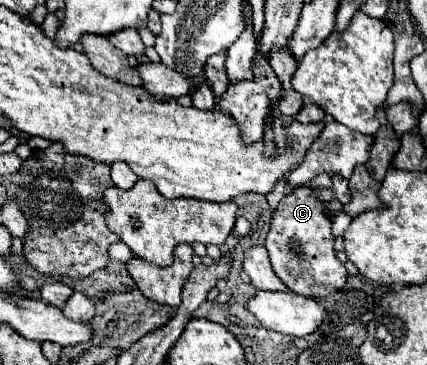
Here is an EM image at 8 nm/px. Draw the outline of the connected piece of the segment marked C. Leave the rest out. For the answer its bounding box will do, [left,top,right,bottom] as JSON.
[267,188,347,298]

